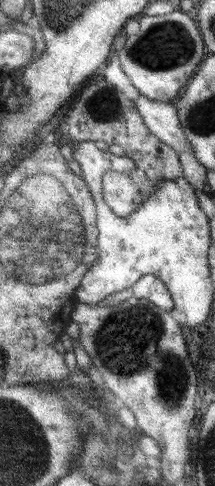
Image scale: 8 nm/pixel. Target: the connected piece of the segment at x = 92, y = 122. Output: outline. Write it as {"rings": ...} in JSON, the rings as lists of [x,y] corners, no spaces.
{"rings":[[[97,80],[89,86],[85,86],[79,94],[79,98],[73,102],[69,110],[69,136],[71,142],[97,142],[103,140],[105,144],[117,144],[125,150],[125,156],[129,156],[135,162],[135,170],[131,172],[117,172],[107,170],[103,174],[103,190],[101,200],[107,202],[107,206],[113,210],[113,214],[125,218],[133,214],[147,196],[165,180],[175,180],[183,176],[183,166],[177,156],[177,152],[155,138],[149,128],[143,124],[143,118],[139,116],[135,102],[127,100],[115,86],[111,86],[105,80]]]}

